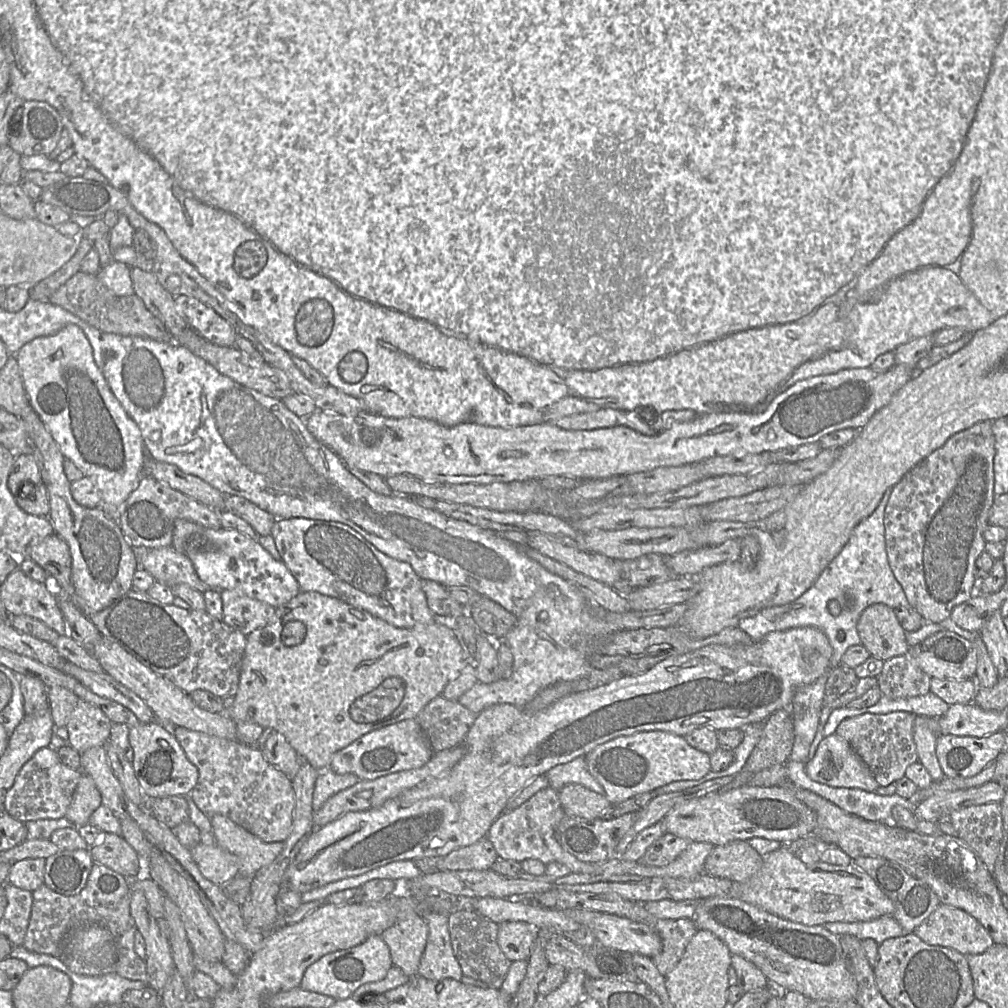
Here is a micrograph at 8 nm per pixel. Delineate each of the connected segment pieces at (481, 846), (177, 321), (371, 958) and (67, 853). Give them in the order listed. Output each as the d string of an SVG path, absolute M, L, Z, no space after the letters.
M487 837L476 843L456 849L442 858L435 860L438 871L462 871L491 869L498 860L497 852Z
M133 267L131 279L134 295L143 301L146 308L164 324L172 336L177 336L189 327L176 310L175 297L158 282L151 271Z
M372 935L359 945L319 958L305 970L299 987L343 1000L350 998L361 985L383 979L392 966L389 947L379 935Z
M89 848L59 851L46 858L43 884L58 894L76 895L85 887L93 864Z

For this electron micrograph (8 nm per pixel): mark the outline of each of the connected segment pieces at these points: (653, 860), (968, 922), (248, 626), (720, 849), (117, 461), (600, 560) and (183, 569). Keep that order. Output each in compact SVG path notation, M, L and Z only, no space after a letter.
M665 833L652 843L639 860L645 866L662 867L674 861L690 844L684 838Z
M940 904L914 932L929 945L951 948L968 956L981 954L993 944L988 931L962 909Z
M239 591L220 592L223 606L222 621L245 636L265 627L276 611L276 608L249 598Z
M737 840L714 846L704 864L704 874L744 883L762 867L763 857L748 841Z
M74 324L57 333L33 339L15 354L29 405L37 412L58 444L65 459L74 462L83 475L97 487L101 508L116 522L118 508L137 489L144 476L146 450L141 431L112 393L96 365L92 347L84 332Z
M529 532L527 546L626 596L632 587L624 578L623 561L567 546L538 532Z
M172 546L135 550L140 569L149 572L156 582L169 587L185 584L202 594L210 590L198 577L191 560Z

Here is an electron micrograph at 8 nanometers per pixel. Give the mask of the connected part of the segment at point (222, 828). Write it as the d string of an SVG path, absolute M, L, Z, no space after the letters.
M222 814L209 818L215 844L238 858L238 876L253 878L283 850L284 842L267 842Z

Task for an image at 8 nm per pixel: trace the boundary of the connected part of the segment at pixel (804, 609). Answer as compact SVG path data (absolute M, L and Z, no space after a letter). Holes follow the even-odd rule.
M888 487L873 513L855 526L840 553L806 592L791 603L765 608L754 616L741 619L737 627L754 641L762 640L771 632L797 627L817 628L827 636L833 649L830 660L832 669L841 665L841 658L850 646L861 644L857 624L868 606L876 603L885 604L893 609L908 606L905 592L889 565L886 550L884 515L892 489L893 487ZM833 600L842 606L842 612L837 616L833 616L828 609L829 602ZM840 630L845 632L843 639L839 638Z

